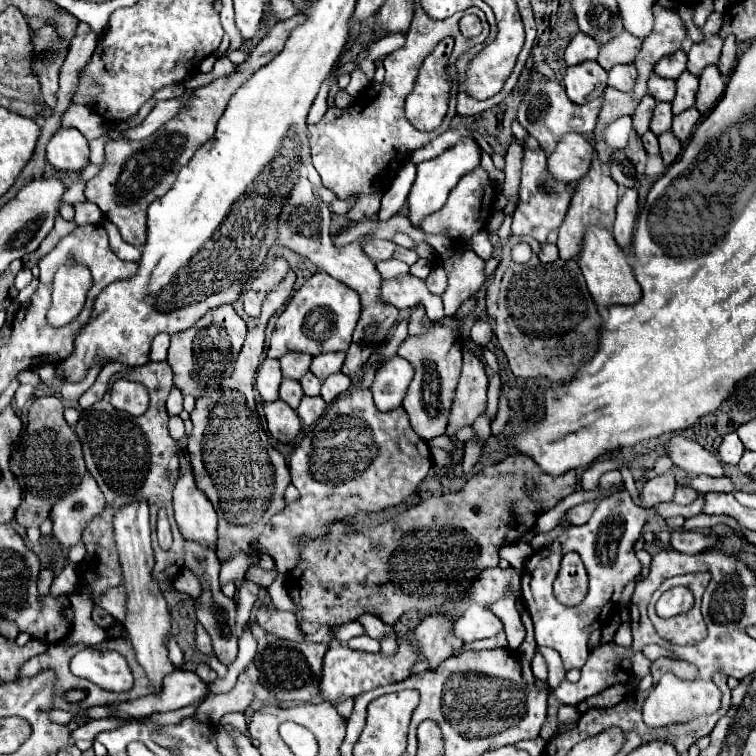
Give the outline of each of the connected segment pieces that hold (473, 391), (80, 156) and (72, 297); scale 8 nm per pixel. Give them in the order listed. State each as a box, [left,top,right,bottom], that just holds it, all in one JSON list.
[[446,353,488,435],[46,127,88,171],[48,263,92,327]]

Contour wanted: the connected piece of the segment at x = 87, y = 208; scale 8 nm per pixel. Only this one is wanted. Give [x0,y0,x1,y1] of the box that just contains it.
[74,203,104,226]

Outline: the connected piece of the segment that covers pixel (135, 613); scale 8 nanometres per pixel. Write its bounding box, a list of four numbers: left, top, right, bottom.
[114,499,174,695]

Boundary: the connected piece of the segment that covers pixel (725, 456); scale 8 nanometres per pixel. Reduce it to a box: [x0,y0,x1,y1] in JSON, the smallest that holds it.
[718,433,744,465]

